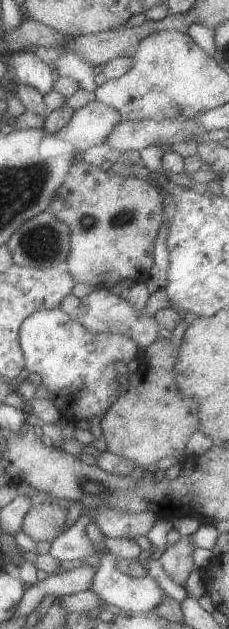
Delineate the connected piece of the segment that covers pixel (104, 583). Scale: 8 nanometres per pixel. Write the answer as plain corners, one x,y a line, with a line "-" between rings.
88,521
84,531
96,551
95,555
99,558
99,566
96,568
88,590
96,593
102,601
118,607
122,612
146,613
146,611
153,611
154,605
160,601
163,593
162,589
158,587
156,579
152,579
148,574
144,577
133,578
120,572
116,567
114,557
110,553
106,553
104,535
99,527
96,527
96,523

